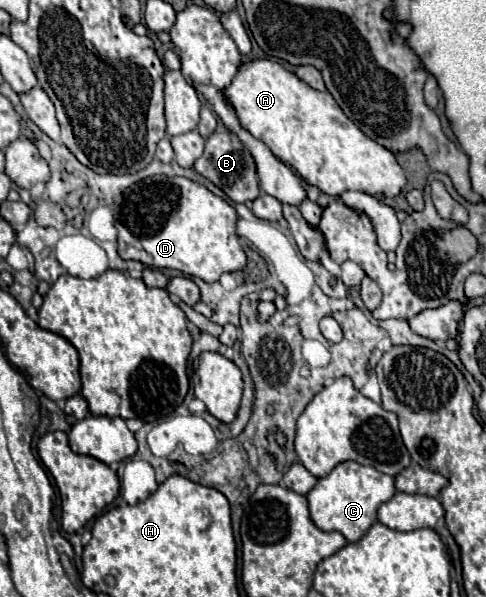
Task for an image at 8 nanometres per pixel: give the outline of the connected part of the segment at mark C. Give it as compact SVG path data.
M344 461L336 465L330 475L318 479L316 487L306 495L310 519L322 531L338 531L346 537L346 541L358 541L370 525L376 521L378 507L388 501L396 493L394 479L386 473L380 473L374 467L360 465L356 461Z

